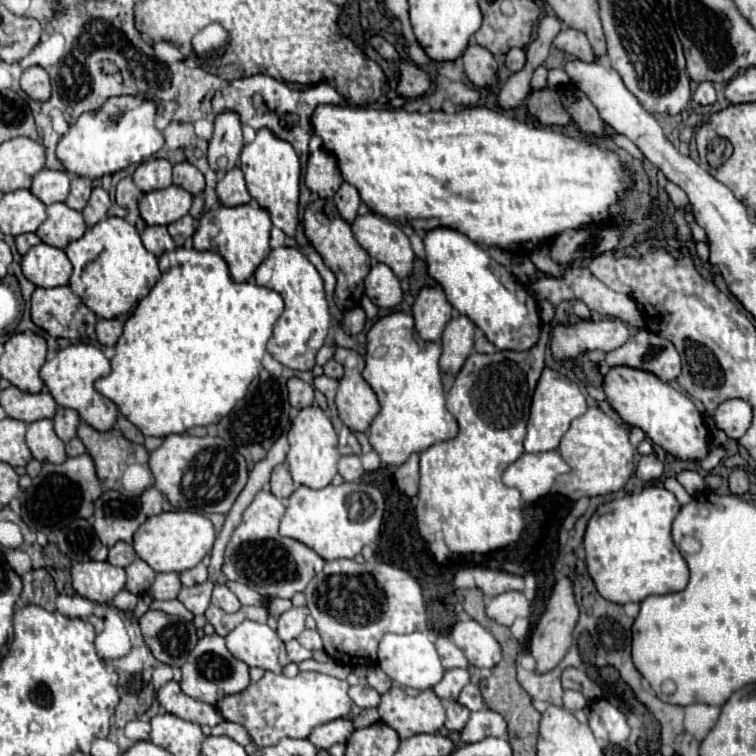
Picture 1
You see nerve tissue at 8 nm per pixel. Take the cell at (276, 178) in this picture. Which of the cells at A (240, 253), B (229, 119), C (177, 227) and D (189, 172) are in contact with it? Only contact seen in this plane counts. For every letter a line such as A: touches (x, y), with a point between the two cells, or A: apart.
A: touches (268, 213)
B: touches (240, 154)
C: apart
D: apart

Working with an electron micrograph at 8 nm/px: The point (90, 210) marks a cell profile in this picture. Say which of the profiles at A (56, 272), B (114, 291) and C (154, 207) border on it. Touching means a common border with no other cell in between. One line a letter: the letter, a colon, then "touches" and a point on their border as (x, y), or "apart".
A: apart
B: touches (98, 221)
C: apart

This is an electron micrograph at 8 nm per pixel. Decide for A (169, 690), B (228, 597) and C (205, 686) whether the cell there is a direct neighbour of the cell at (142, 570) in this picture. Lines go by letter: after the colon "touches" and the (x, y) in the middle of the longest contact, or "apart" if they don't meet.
A: apart
B: apart
C: apart

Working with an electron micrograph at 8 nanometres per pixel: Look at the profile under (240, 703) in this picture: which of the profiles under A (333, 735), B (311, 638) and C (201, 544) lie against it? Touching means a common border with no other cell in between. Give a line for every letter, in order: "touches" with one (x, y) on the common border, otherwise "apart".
A: touches (325, 723)
B: apart
C: apart

